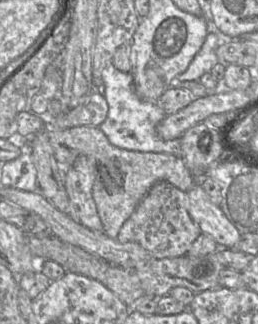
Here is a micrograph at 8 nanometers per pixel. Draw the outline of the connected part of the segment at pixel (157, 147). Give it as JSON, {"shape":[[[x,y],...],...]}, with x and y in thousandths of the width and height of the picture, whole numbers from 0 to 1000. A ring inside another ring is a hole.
{"shape":[[[434,191],[419,194],[395,219],[395,287],[422,336],[384,395],[434,448],[488,463],[655,472],[702,485],[698,429],[640,432],[609,410],[609,386],[643,349],[609,312],[558,309],[527,290],[508,222],[473,222]]]}

